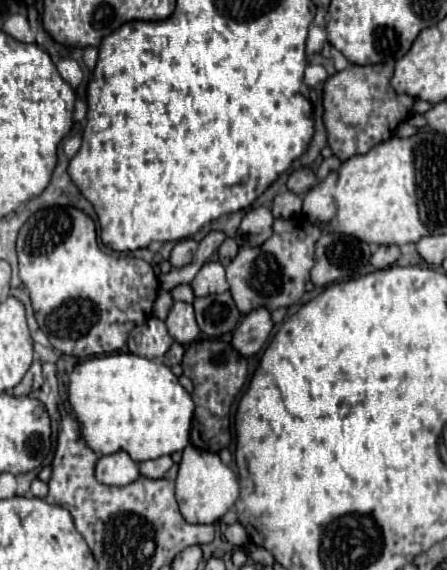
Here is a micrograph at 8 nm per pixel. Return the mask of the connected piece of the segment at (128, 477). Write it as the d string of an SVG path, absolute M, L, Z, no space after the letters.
M116 452L110 456L102 456L96 464L96 478L102 484L108 486L128 486L136 478L140 478L138 462L132 462L132 458L124 452Z

